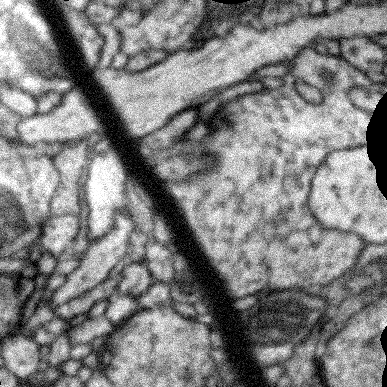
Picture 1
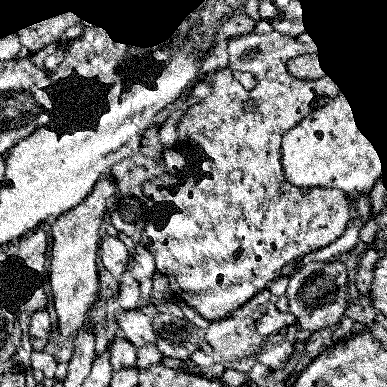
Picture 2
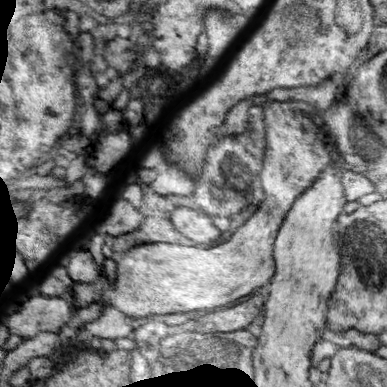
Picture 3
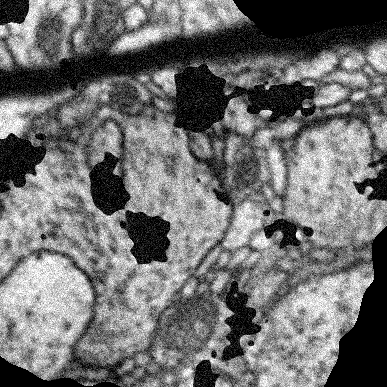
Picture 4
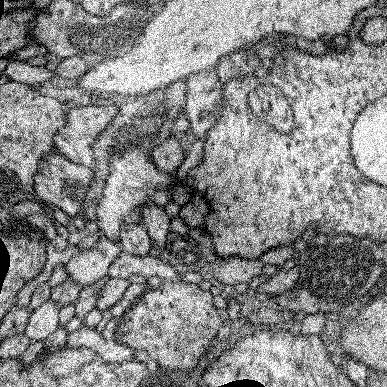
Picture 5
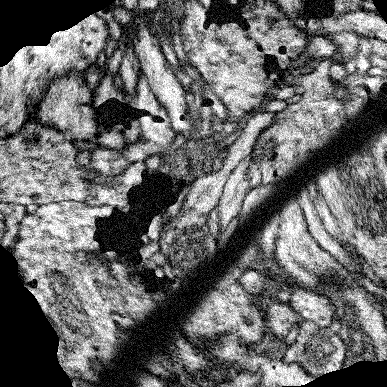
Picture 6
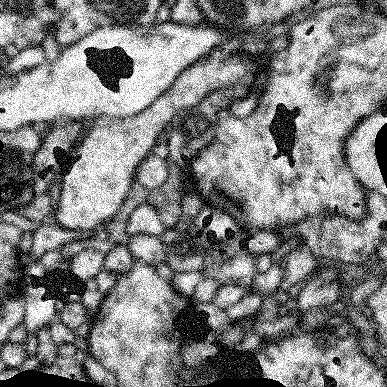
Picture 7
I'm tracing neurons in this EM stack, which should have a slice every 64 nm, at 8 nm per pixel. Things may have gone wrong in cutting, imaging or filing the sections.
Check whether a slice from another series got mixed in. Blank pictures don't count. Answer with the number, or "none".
6

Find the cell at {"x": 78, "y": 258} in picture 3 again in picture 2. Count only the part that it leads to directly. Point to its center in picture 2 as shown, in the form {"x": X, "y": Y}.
{"x": 94, "y": 385}

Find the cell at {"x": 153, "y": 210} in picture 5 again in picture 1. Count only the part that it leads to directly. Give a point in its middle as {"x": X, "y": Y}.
{"x": 160, "y": 259}

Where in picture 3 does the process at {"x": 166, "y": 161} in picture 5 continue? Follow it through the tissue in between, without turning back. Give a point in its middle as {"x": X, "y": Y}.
{"x": 196, "y": 227}

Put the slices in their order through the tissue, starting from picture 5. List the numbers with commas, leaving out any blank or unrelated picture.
5, 4, 1, 2, 7, 3

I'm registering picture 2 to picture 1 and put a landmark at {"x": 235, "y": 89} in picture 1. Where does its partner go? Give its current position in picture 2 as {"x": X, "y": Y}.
{"x": 181, "y": 109}

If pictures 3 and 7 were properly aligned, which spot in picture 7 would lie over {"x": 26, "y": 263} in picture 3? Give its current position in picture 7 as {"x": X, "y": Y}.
{"x": 106, "y": 368}

